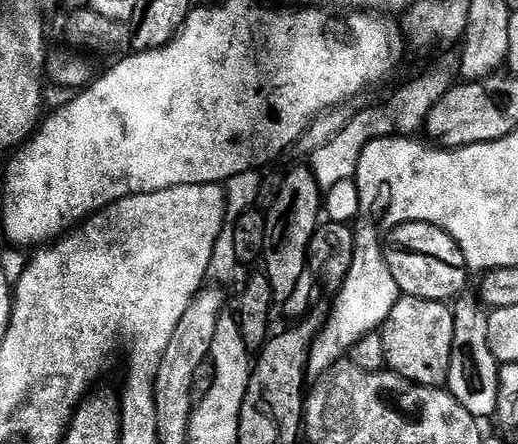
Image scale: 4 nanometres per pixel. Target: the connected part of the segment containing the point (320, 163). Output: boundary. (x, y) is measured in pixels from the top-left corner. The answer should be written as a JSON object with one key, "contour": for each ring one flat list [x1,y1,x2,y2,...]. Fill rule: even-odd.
{"contour":[[414,80,412,83,406,84,405,89,401,89,389,101,389,109,372,109,366,107,359,112,347,126,343,127,338,134,335,134,324,145,320,146,313,154,313,161,311,161,311,168,317,175,317,183,322,190,328,190,335,186,337,177,345,177,345,173,349,173,349,169,353,169,353,161,357,159,357,153,363,155,364,147,361,146,361,141,367,141,369,144,372,141,373,133,382,133,385,138,393,134,413,135,417,132,416,129,424,126,425,118,429,116,435,106,441,102,437,95,421,95,415,87,419,84],[397,121,397,125,395,122]]}

